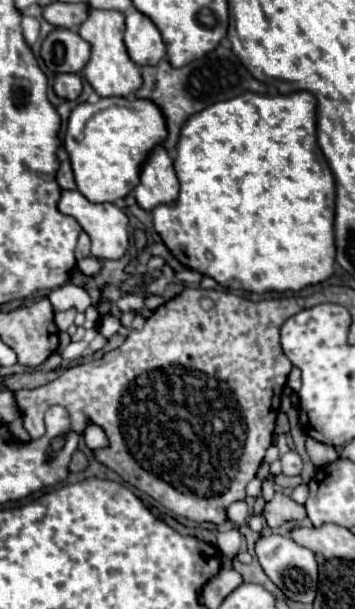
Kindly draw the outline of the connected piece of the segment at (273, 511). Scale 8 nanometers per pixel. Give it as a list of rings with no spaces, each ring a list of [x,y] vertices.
[[[275,492],[275,496],[265,504],[263,516],[267,524],[275,528],[287,520],[303,520],[307,514],[305,514],[305,506],[297,504],[291,496],[283,492]]]

